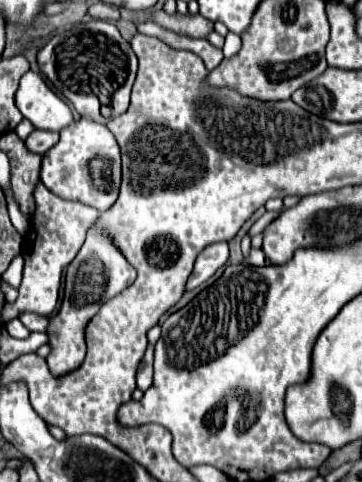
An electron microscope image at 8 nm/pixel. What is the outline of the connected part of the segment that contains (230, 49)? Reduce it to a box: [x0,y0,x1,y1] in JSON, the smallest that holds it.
[223,32,241,58]

